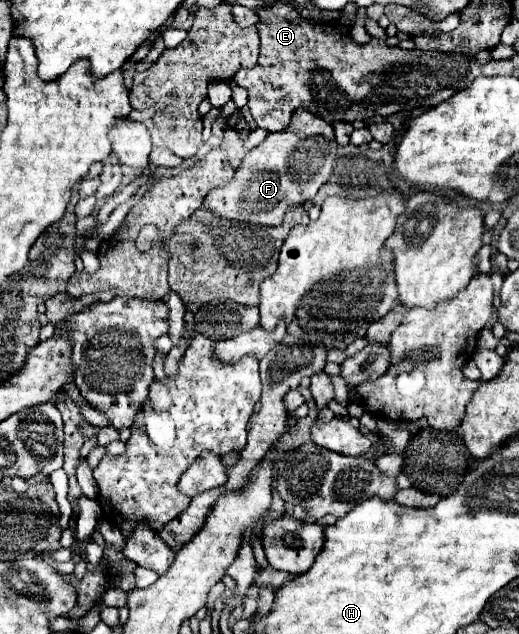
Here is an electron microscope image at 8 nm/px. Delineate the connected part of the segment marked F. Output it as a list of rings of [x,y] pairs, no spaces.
[[[300,108],[292,114],[292,122],[288,130],[278,132],[278,134],[268,134],[262,144],[258,144],[252,152],[248,152],[240,168],[236,170],[234,178],[226,186],[212,190],[206,196],[204,206],[216,218],[226,218],[232,222],[248,222],[248,224],[258,224],[258,226],[280,226],[286,210],[312,200],[318,188],[328,180],[332,166],[334,166],[334,158],[336,158],[336,154],[332,154],[336,152],[336,146],[338,144],[334,140],[334,128],[320,116]]]

